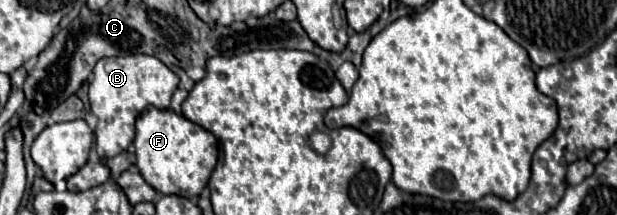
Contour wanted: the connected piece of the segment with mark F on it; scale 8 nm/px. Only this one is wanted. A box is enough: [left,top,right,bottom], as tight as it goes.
[133,107,219,199]

